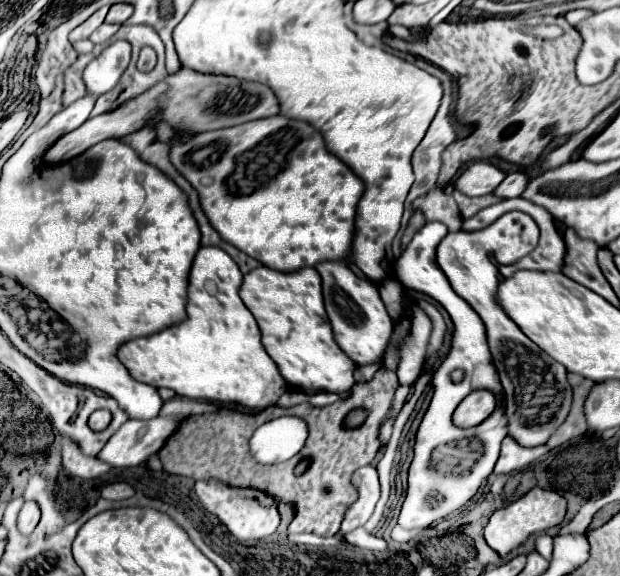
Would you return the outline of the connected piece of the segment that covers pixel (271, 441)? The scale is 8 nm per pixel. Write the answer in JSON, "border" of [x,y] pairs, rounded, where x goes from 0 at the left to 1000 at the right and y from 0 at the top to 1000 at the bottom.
{"border":[[[461,720],[419,738],[403,762],[403,786],[413,800],[442,807],[474,793],[494,769],[494,731],[477,720]]]}

